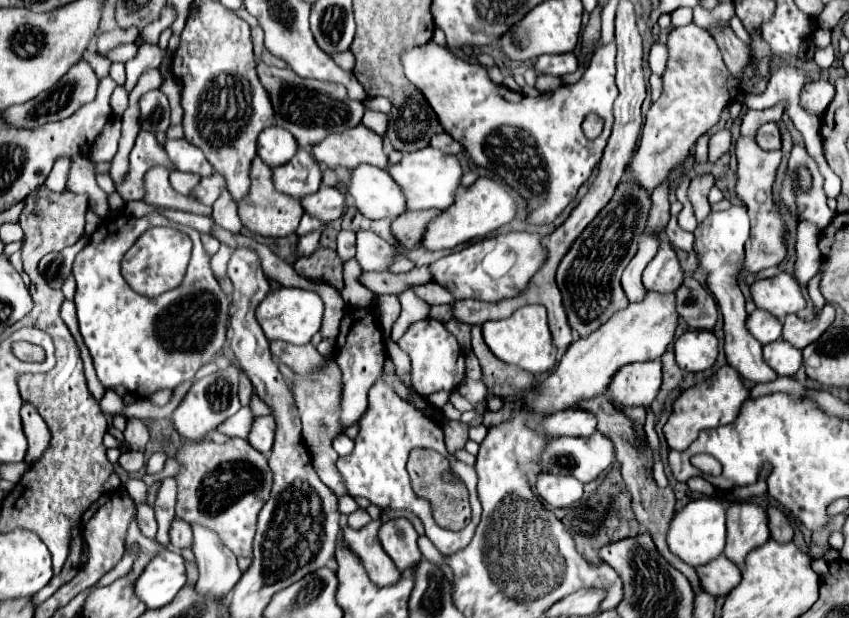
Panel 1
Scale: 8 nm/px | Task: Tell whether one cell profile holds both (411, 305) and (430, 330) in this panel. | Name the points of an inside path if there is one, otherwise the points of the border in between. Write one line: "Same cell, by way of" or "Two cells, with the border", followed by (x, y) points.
Two cells, with the border (397, 342), (401, 339), (401, 336), (404, 333), (406, 333), (408, 327), (410, 327), (410, 325), (413, 322), (416, 322), (419, 319), (428, 318)

